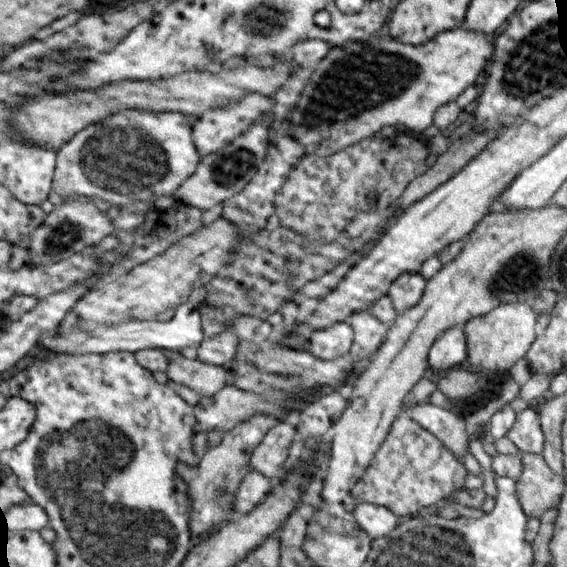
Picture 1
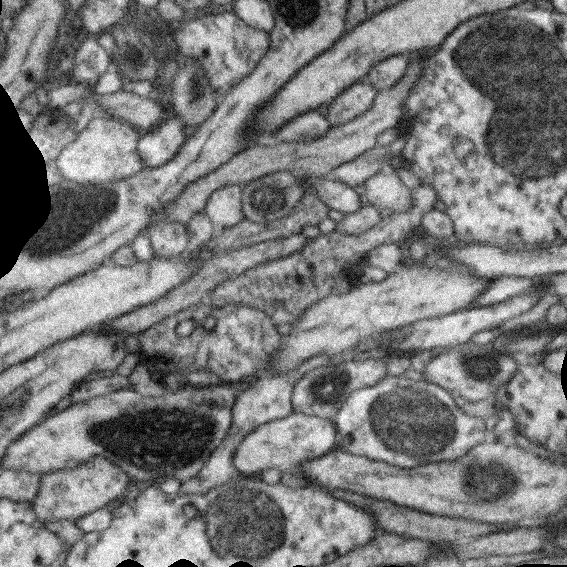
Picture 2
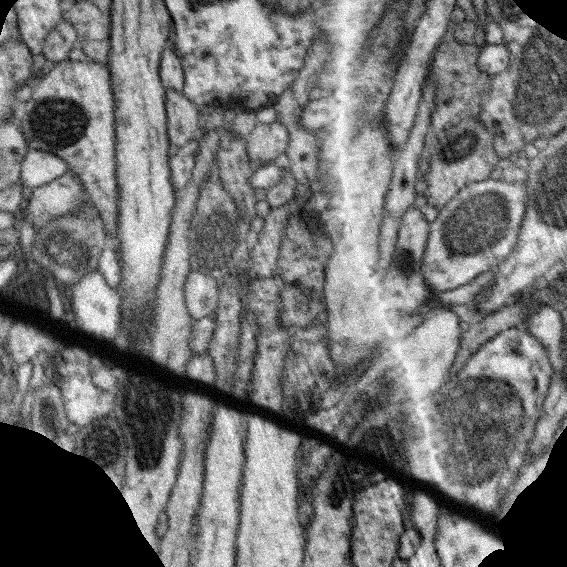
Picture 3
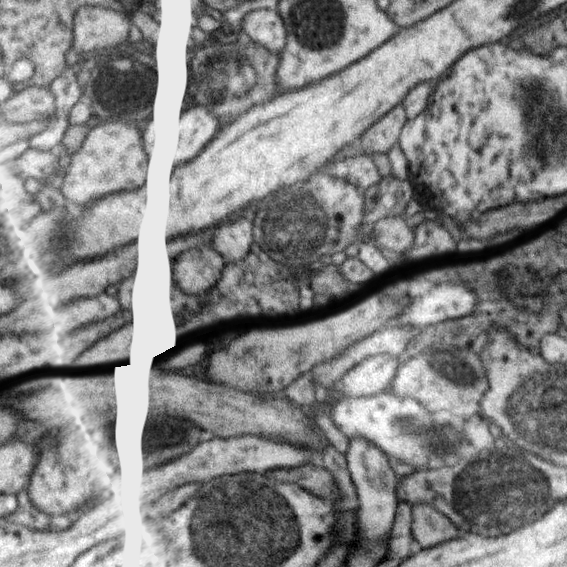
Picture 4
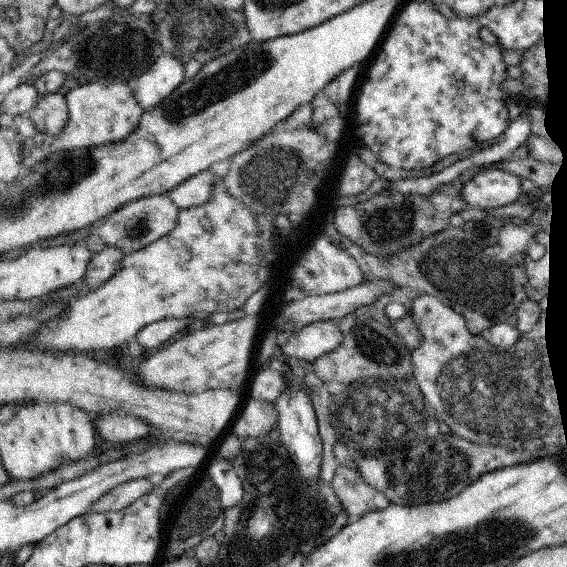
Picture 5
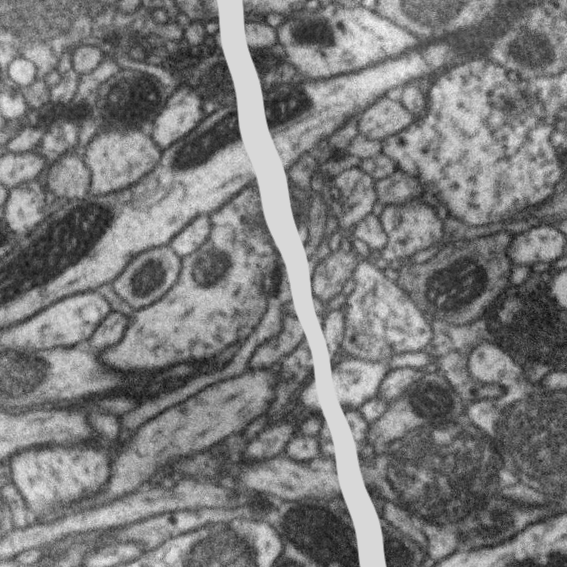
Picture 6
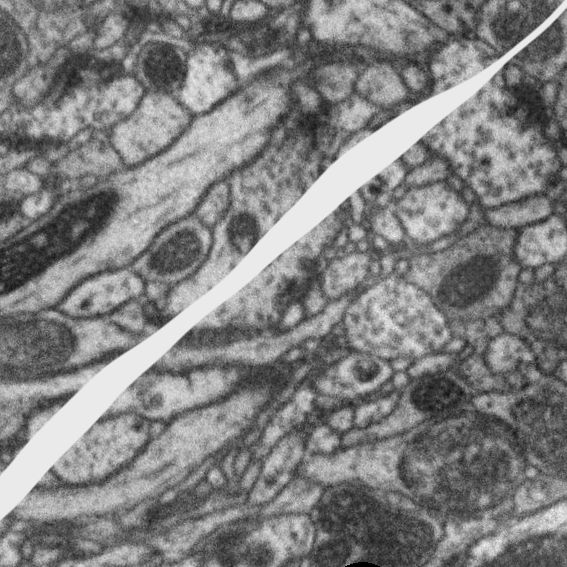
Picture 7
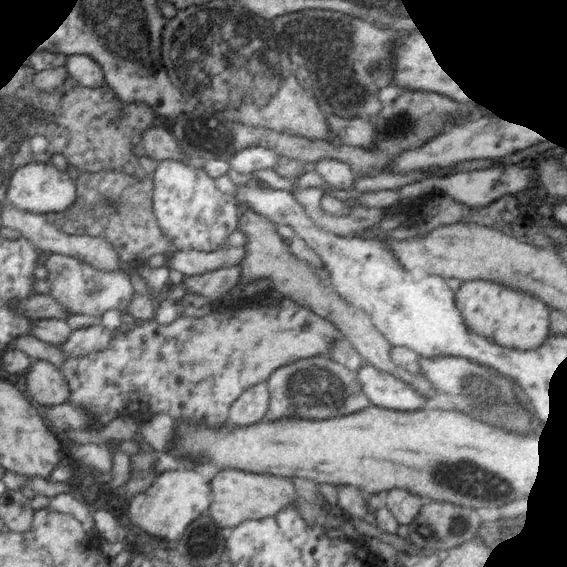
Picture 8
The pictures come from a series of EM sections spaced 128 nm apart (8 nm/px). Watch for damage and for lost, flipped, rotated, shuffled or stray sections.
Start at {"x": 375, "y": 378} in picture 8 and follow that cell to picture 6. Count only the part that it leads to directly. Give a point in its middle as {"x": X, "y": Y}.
{"x": 65, "y": 323}

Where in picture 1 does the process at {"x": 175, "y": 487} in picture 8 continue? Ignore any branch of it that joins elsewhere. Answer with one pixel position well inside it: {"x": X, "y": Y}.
{"x": 449, "y": 349}

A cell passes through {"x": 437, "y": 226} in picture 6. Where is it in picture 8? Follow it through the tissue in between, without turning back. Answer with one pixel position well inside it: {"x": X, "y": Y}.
{"x": 81, "y": 287}

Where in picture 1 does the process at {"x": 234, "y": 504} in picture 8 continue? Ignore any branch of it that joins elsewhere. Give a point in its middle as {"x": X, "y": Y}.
{"x": 495, "y": 340}

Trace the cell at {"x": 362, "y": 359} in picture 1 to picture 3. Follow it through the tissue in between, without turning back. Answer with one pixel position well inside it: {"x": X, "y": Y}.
{"x": 202, "y": 295}

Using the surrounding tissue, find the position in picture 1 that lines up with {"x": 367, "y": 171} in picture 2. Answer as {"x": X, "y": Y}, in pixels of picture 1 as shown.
{"x": 232, "y": 393}

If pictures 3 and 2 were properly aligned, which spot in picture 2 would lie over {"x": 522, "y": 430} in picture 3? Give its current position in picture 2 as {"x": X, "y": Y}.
{"x": 265, "y": 565}

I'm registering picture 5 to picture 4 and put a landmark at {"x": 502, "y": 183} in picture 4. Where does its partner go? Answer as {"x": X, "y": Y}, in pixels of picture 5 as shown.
{"x": 429, "y": 134}

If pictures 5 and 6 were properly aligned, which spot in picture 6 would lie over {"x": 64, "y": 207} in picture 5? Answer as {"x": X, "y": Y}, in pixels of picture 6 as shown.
{"x": 77, "y": 260}

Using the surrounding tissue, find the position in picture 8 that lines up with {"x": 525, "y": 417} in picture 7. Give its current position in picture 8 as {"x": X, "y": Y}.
{"x": 153, "y": 64}

